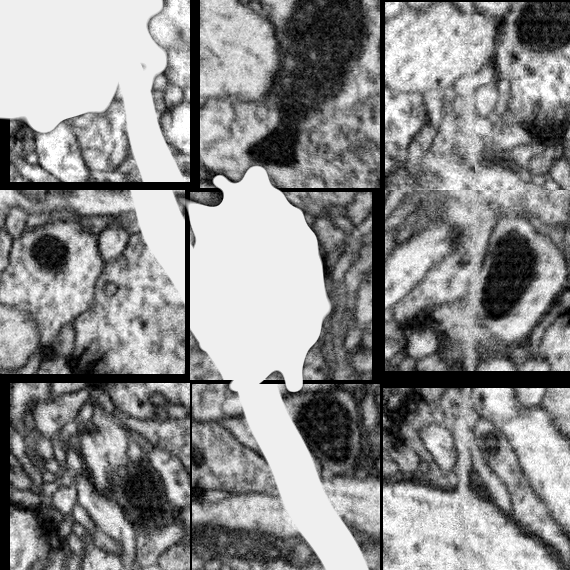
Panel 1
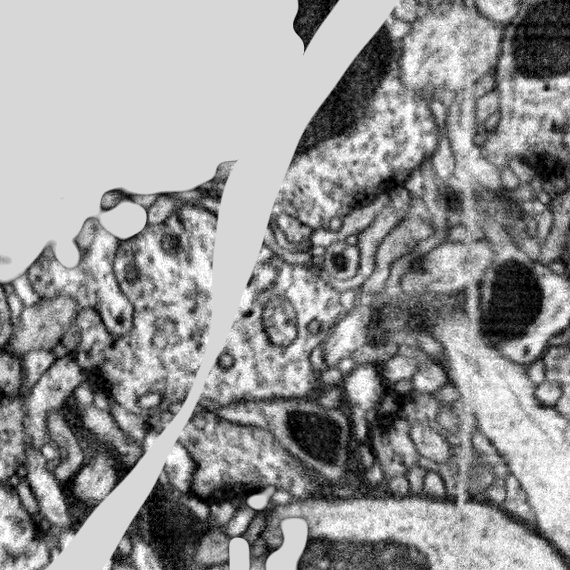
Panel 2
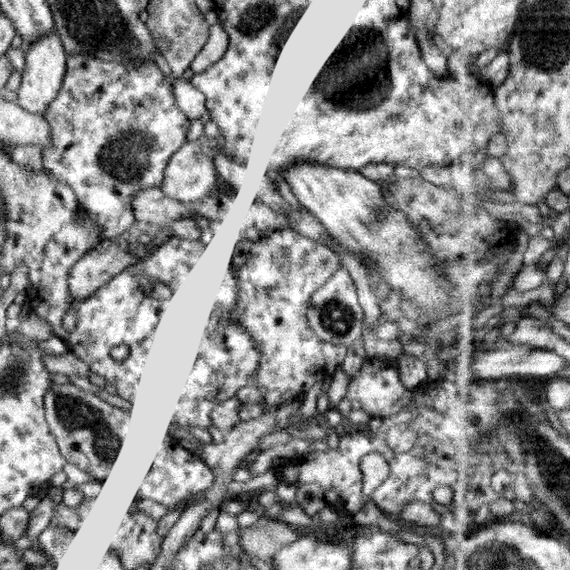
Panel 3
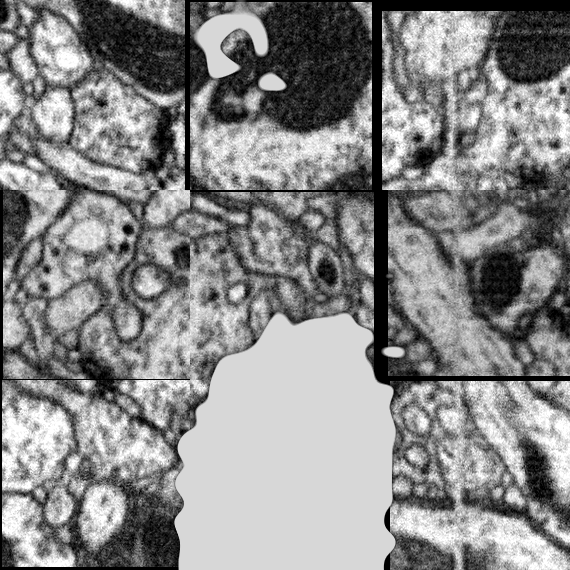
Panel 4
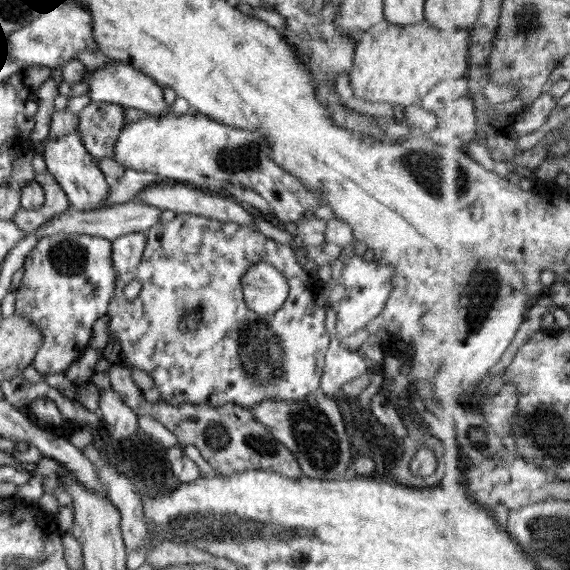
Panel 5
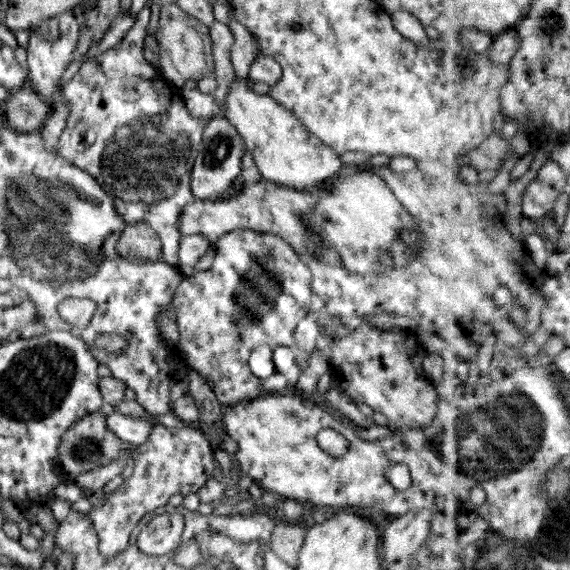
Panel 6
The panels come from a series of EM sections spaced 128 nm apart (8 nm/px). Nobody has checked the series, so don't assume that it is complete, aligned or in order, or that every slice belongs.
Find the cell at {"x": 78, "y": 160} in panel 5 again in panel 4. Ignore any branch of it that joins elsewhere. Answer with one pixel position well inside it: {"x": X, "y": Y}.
{"x": 53, "y": 115}

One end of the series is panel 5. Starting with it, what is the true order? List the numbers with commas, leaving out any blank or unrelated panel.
5, 1, 2, 4, 3, 6

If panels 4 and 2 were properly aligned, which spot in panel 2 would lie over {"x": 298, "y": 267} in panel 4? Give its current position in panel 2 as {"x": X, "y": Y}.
{"x": 316, "y": 271}

